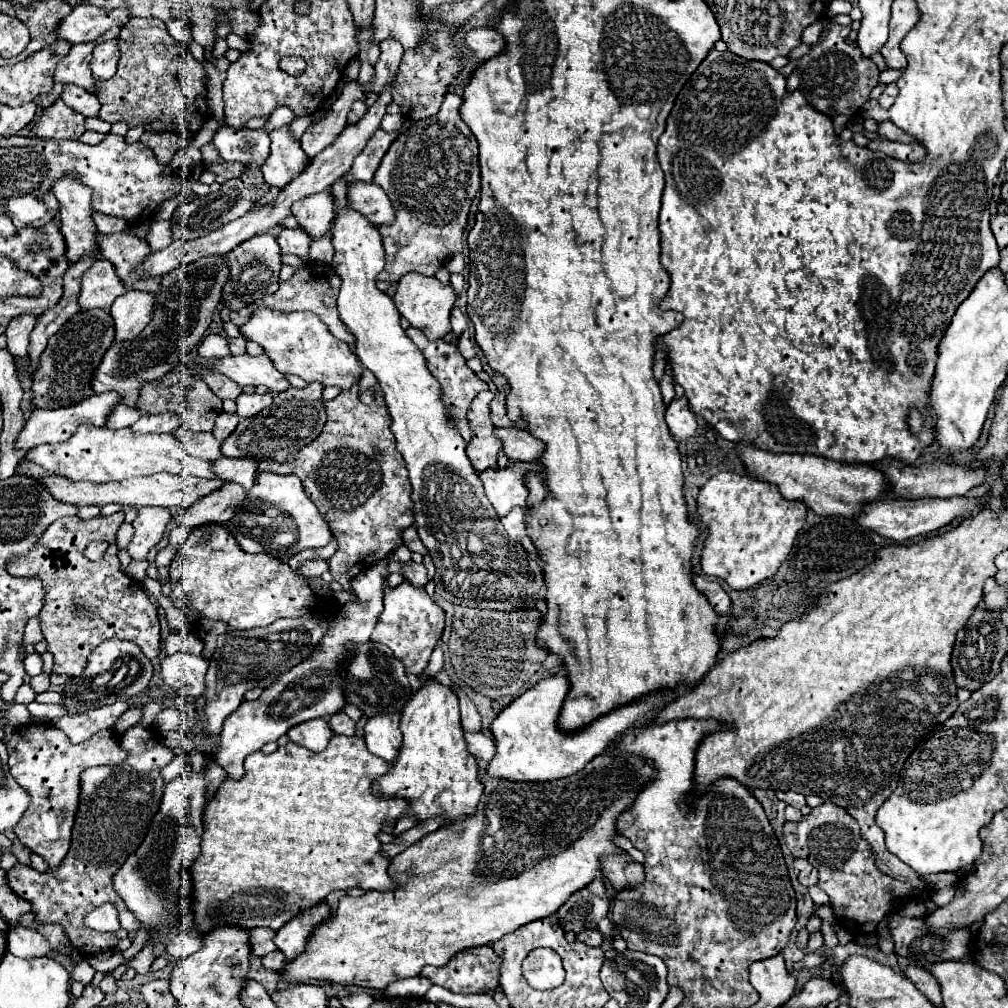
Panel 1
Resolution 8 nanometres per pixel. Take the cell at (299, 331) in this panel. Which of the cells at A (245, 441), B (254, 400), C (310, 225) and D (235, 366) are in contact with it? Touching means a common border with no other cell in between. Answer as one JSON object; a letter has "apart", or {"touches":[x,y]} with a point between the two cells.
{"A":{"touches":[317,382]},"B":"apart","C":"apart","D":{"touches":[274,364]}}

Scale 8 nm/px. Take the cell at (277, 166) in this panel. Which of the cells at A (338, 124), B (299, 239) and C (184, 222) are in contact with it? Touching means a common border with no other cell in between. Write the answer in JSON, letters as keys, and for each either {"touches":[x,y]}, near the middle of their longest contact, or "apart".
{"A":{"touches":[304,152]},"B":"apart","C":{"touches":[264,178]}}

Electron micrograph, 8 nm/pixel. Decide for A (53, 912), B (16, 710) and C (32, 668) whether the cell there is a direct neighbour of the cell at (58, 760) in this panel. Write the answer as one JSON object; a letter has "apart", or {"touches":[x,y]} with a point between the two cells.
{"A":{"touches":[80,798]},"B":{"touches":[23,726]},"C":"apart"}

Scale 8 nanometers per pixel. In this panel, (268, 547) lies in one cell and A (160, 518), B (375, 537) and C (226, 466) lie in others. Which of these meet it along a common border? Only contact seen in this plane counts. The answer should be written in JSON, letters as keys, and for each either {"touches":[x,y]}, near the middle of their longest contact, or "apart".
{"A":"apart","B":{"touches":[305,494]},"C":{"touches":[253,481]}}

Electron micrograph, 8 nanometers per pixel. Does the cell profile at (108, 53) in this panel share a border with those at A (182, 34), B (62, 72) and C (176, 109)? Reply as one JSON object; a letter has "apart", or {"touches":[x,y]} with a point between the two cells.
{"A":"apart","B":{"touches":[92,56]},"C":{"touches":[116,66]}}

